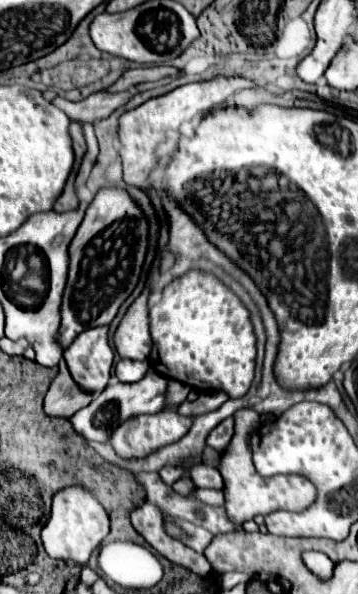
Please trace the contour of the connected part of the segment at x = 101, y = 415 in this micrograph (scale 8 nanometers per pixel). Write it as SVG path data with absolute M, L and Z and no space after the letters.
M149 370L145 374L145 378L141 378L139 382L133 382L133 384L117 382L117 384L107 386L97 398L91 400L89 406L75 412L69 418L69 422L73 424L75 432L79 436L83 436L85 440L107 442L113 434L113 428L117 428L117 424L125 422L127 418L137 416L137 414L149 414L149 412L155 414L155 412L159 412L165 406L165 388L167 388L167 380L161 374L157 374L155 370Z

